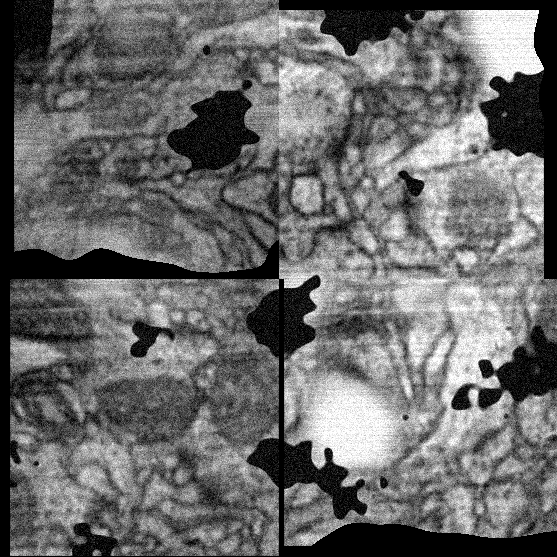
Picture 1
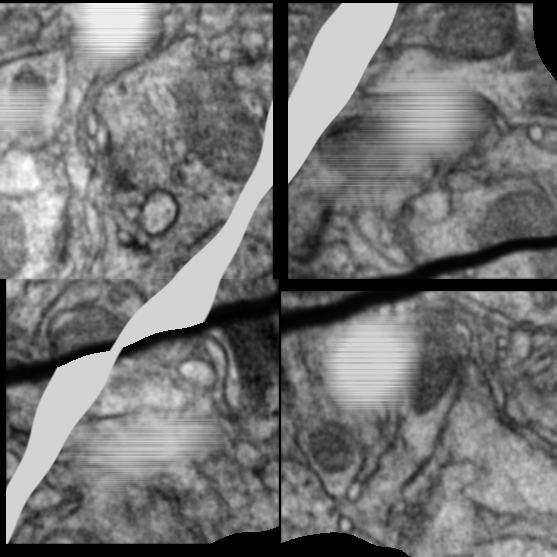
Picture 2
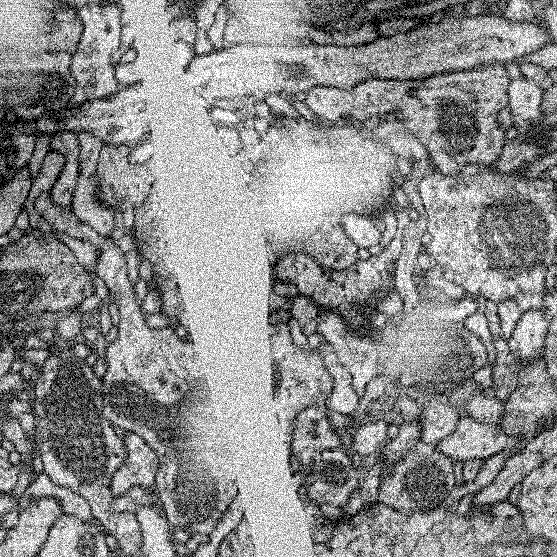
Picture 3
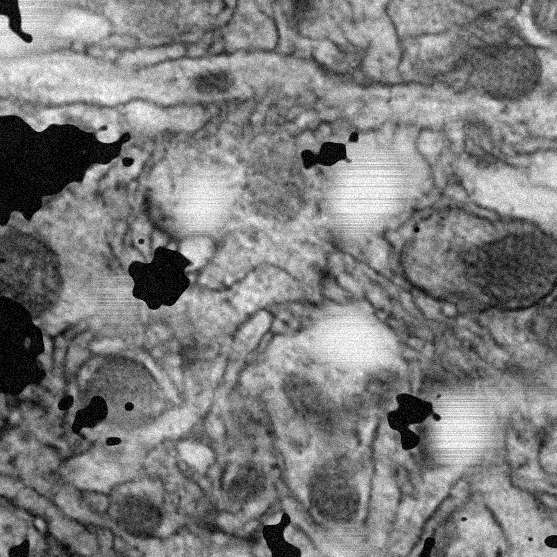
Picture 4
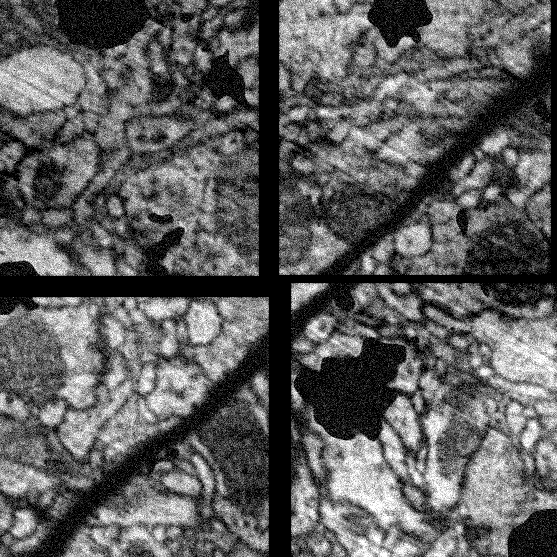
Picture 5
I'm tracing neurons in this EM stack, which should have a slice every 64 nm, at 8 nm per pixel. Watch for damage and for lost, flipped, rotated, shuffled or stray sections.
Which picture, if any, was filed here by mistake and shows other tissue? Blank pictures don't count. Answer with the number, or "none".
none

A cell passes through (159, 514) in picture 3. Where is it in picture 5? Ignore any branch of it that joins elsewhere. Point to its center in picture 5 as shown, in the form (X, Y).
(394, 452)

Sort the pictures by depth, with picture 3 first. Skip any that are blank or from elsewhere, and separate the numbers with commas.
3, 4, 2, 5, 1

